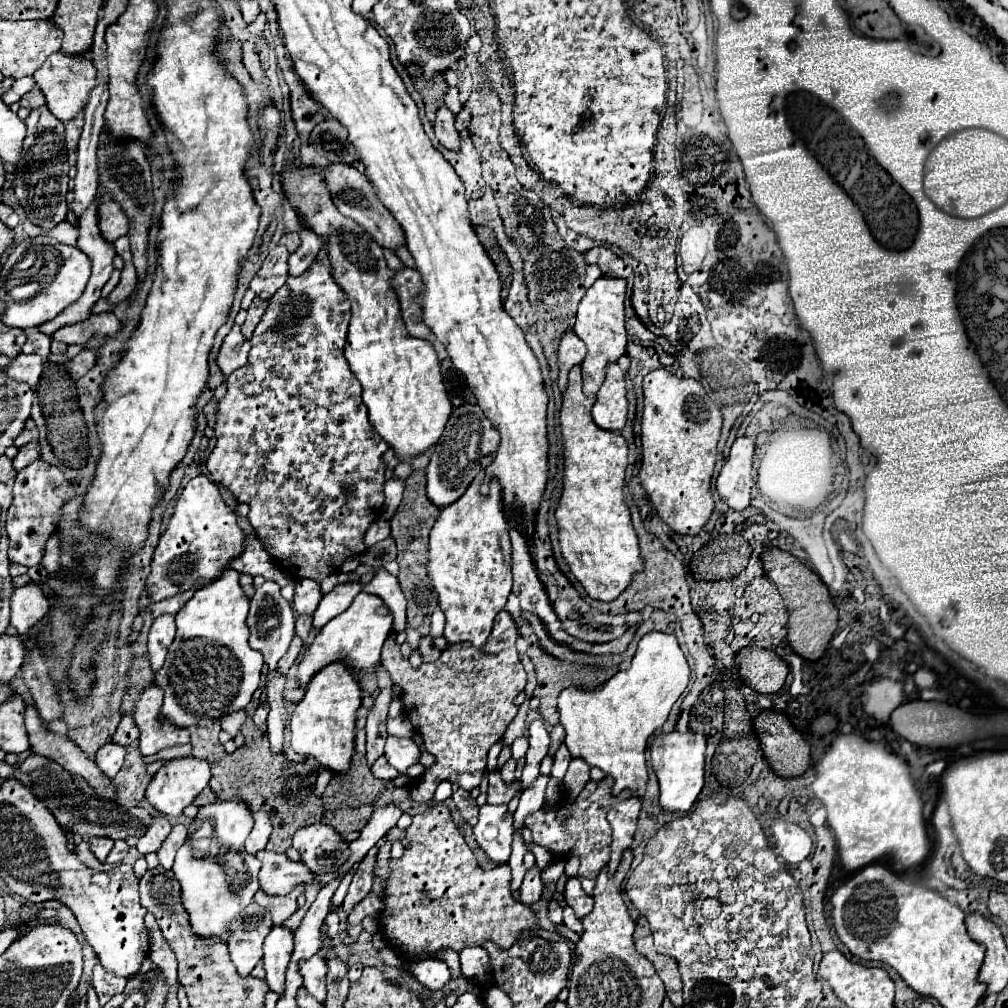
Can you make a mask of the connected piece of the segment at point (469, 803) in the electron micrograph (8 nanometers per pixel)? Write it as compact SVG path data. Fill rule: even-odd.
M454 786L454 794L452 794L452 800L458 808L458 812L462 814L462 818L474 826L478 822L478 806L476 806L476 800L470 796L470 792L462 790L460 786Z

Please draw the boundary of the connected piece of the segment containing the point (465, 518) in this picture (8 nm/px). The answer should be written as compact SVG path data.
M484 472L474 478L466 494L454 502L454 506L440 510L440 518L430 532L428 550L428 574L440 596L440 608L446 614L444 638L448 644L470 642L476 648L486 644L494 618L500 610L504 610L512 590L512 544L508 534L510 528L502 512L500 486L492 482L490 494L482 496L482 480Z

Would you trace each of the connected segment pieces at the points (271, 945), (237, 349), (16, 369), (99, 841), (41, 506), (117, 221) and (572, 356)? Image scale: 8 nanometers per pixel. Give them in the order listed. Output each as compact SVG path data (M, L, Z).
M274 926L264 942L264 970L266 982L272 992L284 994L284 972L290 960L292 948L292 932L284 926Z
M232 326L230 334L224 338L224 344L218 352L218 366L224 376L230 376L234 370L246 366L248 362L248 350L250 350L250 340L246 340L240 332L240 326Z
M18 354L14 358L14 362L8 368L2 368L4 374L8 374L10 378L16 378L20 382L26 382L30 386L36 386L40 376L42 376L42 368L44 368L44 360L38 354Z
M94 836L94 838L88 840L88 844L90 844L92 854L94 854L100 862L104 862L104 858L108 856L108 852L110 852L112 846L114 846L114 840L110 840L110 838L106 838L106 836Z
M38 460L30 464L30 468L18 472L14 486L14 502L8 510L8 520L6 520L6 530L10 536L10 550L8 550L10 562L28 568L40 564L46 550L46 542L60 524L62 506L74 496L76 496L74 486L64 478L62 470L44 460Z
M104 202L98 210L100 230L108 242L116 242L120 236L128 234L128 218L118 202Z
M566 332L566 336L560 342L558 348L558 368L560 368L560 378L558 378L558 388L560 392L566 392L568 386L568 374L574 366L580 366L586 358L586 346L574 332Z

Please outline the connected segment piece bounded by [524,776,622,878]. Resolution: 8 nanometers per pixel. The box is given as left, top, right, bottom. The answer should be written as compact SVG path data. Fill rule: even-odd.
M606 776L600 782L590 780L582 788L582 792L574 798L570 808L566 808L568 798L560 798L556 802L556 806L548 808L548 810L540 808L538 812L528 814L526 820L524 820L526 828L532 830L534 844L544 846L552 854L552 858L570 858L570 856L580 858L580 870L578 870L580 878L596 878L598 872L604 868L610 859L609 849L612 841L612 828L604 818L610 812L610 808L622 798L622 796L612 794L612 782L614 780L610 780L610 776Z

